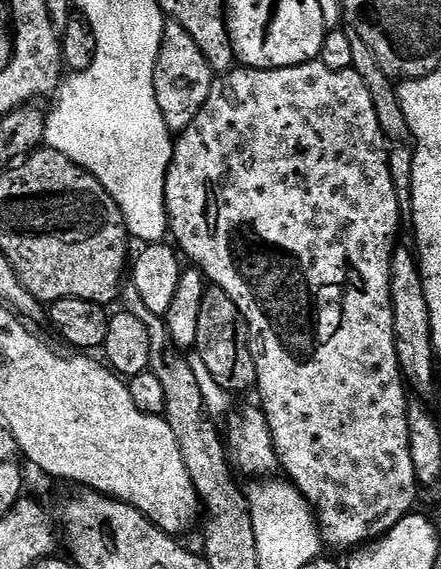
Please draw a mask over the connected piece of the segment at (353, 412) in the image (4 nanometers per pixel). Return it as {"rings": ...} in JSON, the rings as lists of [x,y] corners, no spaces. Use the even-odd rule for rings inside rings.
{"rings":[[[314,60],[304,62],[298,66],[280,66],[277,70],[234,68],[222,73],[220,76],[214,77],[213,87],[207,96],[207,104],[203,104],[199,116],[195,116],[195,120],[191,120],[189,127],[176,135],[173,143],[173,159],[169,164],[169,171],[165,177],[165,207],[167,208],[167,216],[169,217],[169,234],[171,238],[174,238],[172,241],[175,243],[176,249],[186,259],[189,257],[193,261],[190,263],[196,269],[200,270],[212,285],[217,286],[223,292],[227,292],[227,296],[231,296],[231,300],[235,300],[235,308],[239,308],[239,312],[245,318],[245,325],[249,327],[250,339],[255,340],[255,345],[253,346],[253,359],[255,360],[255,372],[257,373],[255,394],[261,397],[259,409],[265,414],[265,419],[269,425],[280,469],[283,471],[283,474],[285,470],[284,477],[292,482],[294,488],[309,501],[321,531],[322,543],[326,547],[334,546],[337,550],[349,552],[354,548],[360,548],[380,538],[381,535],[386,534],[391,528],[395,528],[395,524],[399,524],[399,520],[403,520],[403,516],[407,516],[414,509],[413,501],[417,498],[416,488],[418,489],[419,486],[415,464],[411,464],[411,440],[407,432],[406,410],[410,399],[407,395],[407,383],[401,376],[399,356],[395,352],[395,320],[393,319],[391,288],[389,287],[389,281],[391,280],[391,256],[398,245],[397,233],[401,230],[403,215],[401,213],[401,205],[399,204],[399,196],[395,196],[395,184],[391,180],[389,146],[385,141],[383,132],[379,128],[379,116],[375,116],[375,100],[371,100],[371,92],[367,92],[367,84],[363,84],[363,76],[356,74],[353,69],[332,70],[324,66],[320,60]]]}

